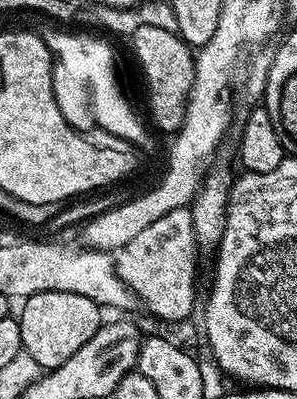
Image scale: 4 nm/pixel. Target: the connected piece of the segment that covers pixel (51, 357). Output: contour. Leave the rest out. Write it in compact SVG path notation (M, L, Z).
M69 291L38 293L26 298L22 305L23 310L17 313L17 320L21 327L23 351L28 352L43 371L61 367L69 355L77 355L77 351L97 335L101 324L101 306L93 303L93 299L85 299L85 295Z

